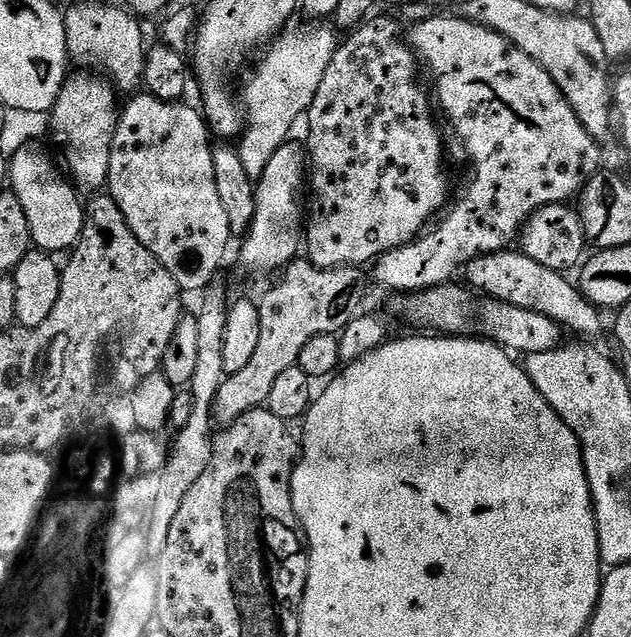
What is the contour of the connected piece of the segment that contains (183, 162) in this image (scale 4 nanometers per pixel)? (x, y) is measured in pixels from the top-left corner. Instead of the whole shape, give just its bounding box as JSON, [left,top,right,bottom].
[106,92,232,292]

